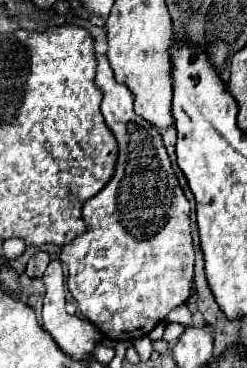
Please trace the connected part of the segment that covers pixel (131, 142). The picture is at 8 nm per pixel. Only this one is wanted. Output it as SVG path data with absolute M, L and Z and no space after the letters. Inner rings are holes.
M97 55L97 61L99 65L95 83L103 91L101 113L105 117L105 125L111 129L111 133L115 133L117 139L115 175L95 197L83 203L81 213L87 231L75 237L71 243L63 245L55 257L69 267L67 287L77 301L81 315L91 321L105 339L117 343L145 337L175 307L185 305L189 301L195 255L189 229L189 201L179 187L159 131L155 129L155 125L149 125L145 119L139 119L139 115L135 115L135 97L127 87L113 79L113 71L107 63L107 57Z

